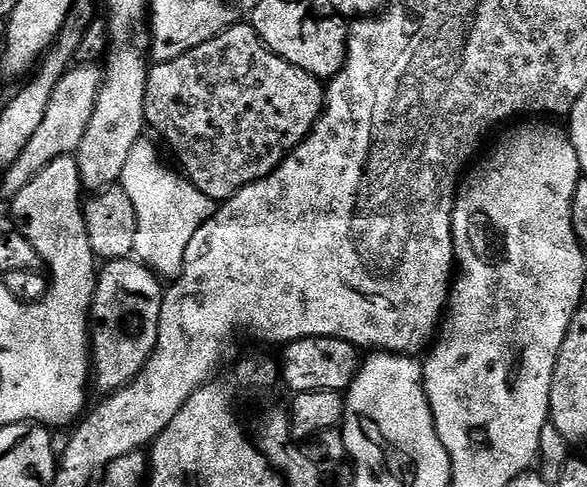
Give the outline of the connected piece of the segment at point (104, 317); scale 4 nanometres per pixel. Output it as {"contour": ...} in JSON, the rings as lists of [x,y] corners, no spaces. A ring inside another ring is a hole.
{"contour":[[[138,259],[109,261],[98,270],[95,301],[91,304],[91,360],[93,385],[101,394],[110,395],[125,388],[143,370],[149,355],[157,347],[165,292],[164,286],[159,284],[157,274]]]}

